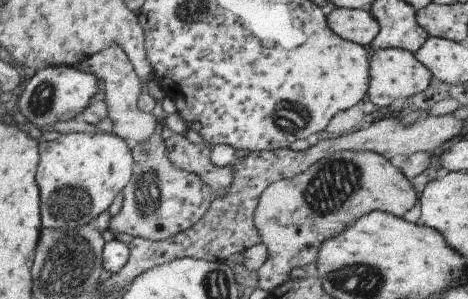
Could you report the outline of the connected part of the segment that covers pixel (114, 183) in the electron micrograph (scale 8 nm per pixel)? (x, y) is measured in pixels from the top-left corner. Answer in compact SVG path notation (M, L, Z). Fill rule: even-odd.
M27 121L20 127L39 144L39 186L41 186L41 212L43 226L47 230L79 230L89 226L99 214L111 208L134 177L134 153L132 144L115 132L64 133L59 138L45 141L37 126Z

